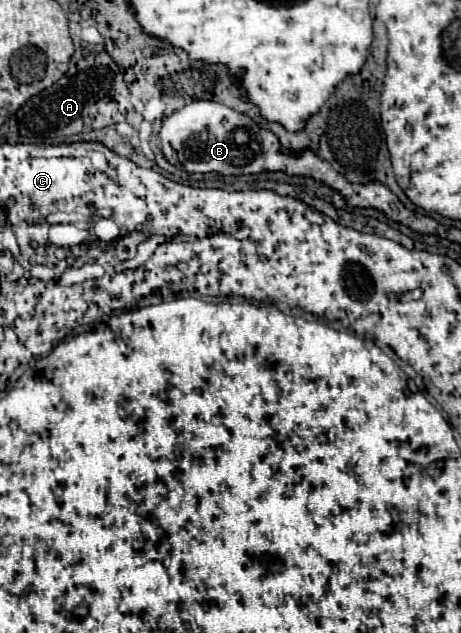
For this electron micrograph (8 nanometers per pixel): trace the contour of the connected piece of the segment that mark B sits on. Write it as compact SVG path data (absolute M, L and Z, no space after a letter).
M198 100L184 106L180 112L166 116L162 120L158 138L160 138L160 148L164 158L170 164L180 162L182 170L188 174L216 172L222 176L242 176L242 174L260 174L260 172L286 172L290 176L308 176L340 192L350 208L374 208L384 216L388 216L390 220L400 222L418 234L434 234L434 230L440 228L440 224L434 222L432 218L422 214L418 216L416 212L406 210L404 204L388 190L388 186L380 182L370 182L368 186L352 186L350 182L346 182L342 174L332 170L328 162L316 158L314 152L306 150L300 156L288 154L270 130L258 128L258 124L248 116L242 116L218 102Z

